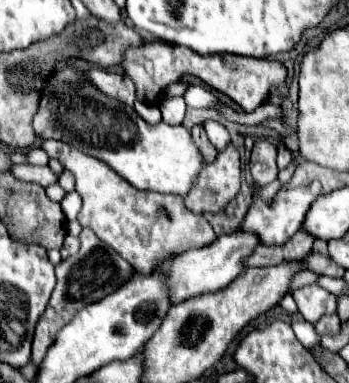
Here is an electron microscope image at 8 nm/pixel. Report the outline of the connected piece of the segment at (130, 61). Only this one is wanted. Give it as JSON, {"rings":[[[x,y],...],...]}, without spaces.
{"rings":[[[145,42],[137,48],[129,48],[123,54],[121,68],[125,76],[129,76],[137,88],[137,100],[145,104],[159,106],[159,98],[165,88],[177,82],[181,76],[191,74],[201,78],[211,88],[223,92],[233,102],[237,102],[245,112],[253,112],[259,108],[265,98],[281,86],[287,78],[287,68],[283,62],[265,60],[265,58],[251,58],[251,56],[235,56],[235,54],[207,54],[201,56],[185,46],[173,46],[163,42]]]}

